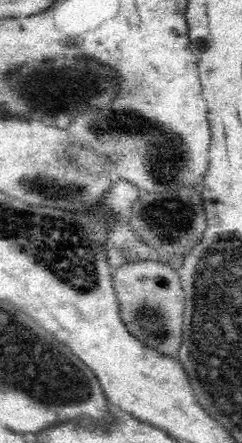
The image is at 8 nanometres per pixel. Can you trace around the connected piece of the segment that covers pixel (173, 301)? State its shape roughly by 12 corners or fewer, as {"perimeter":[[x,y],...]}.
{"perimeter":[[171,264],[112,270],[121,317],[147,347],[177,357],[183,294]]}

